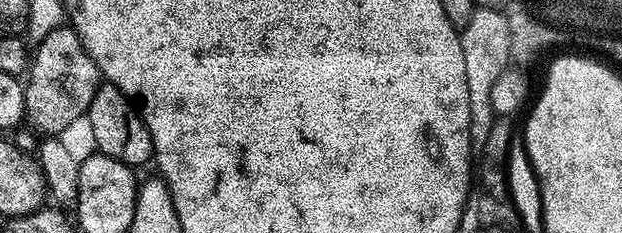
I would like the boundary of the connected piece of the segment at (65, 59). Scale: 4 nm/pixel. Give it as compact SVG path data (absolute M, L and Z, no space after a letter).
M62 25L36 44L25 85L26 114L43 133L59 135L72 121L88 114L100 84L100 71L83 49L77 31L72 26Z

